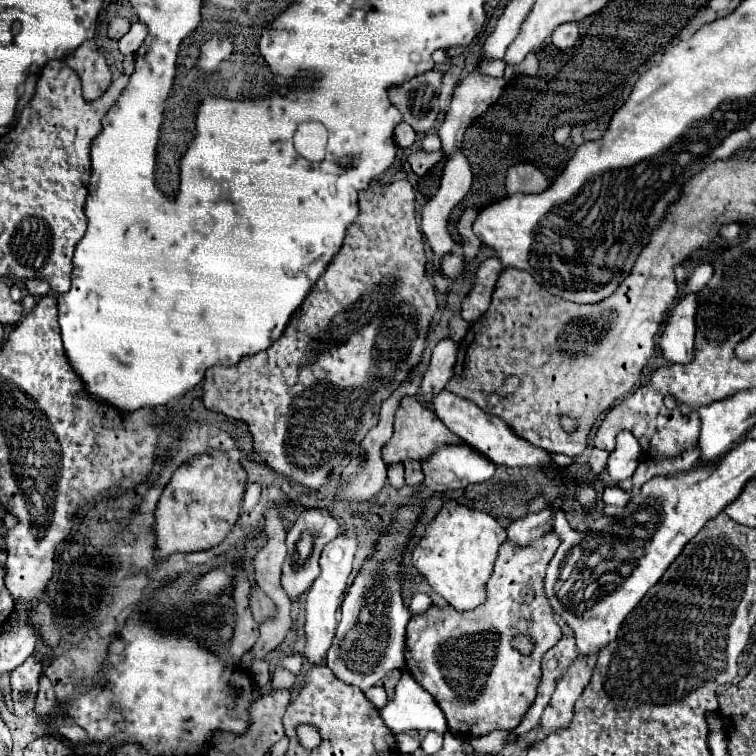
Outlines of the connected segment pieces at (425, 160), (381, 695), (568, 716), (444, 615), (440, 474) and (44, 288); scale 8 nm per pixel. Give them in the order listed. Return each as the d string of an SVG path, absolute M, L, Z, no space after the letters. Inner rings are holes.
M416 150L408 156L408 162L414 170L414 174L424 176L432 166L436 166L442 160L442 152L434 152L434 154L426 154L424 150Z
M374 686L374 688L366 690L364 694L368 696L368 700L370 700L370 702L372 702L376 708L382 708L382 706L386 704L386 700L388 700L388 696L386 696L384 688L378 688L378 686Z
M578 656L576 662L568 668L568 672L558 680L556 692L552 694L550 704L542 714L540 730L544 734L554 734L570 726L574 716L574 704L580 698L584 686L590 682L590 676L592 676L592 670L588 660Z
M554 532L544 538L528 544L526 548L514 546L512 542L504 542L498 550L498 558L494 562L492 578L486 586L486 602L482 602L472 612L456 612L452 606L438 608L432 606L426 614L414 616L406 628L406 666L414 680L424 686L438 706L442 708L448 730L462 738L478 738L490 734L494 730L514 730L530 704L536 698L536 688L542 678L540 660L544 652L554 646L562 632L554 620L554 612L544 596L544 572L558 548L558 536ZM516 636L532 638L532 654L522 654L512 648L512 640Z
M444 446L422 462L422 496L442 490L456 490L470 484L482 484L496 472L496 464L470 446Z
M26 280L26 288L28 288L28 292L30 292L32 296L36 296L36 298L40 298L40 296L44 296L44 294L50 292L48 282L44 282L44 280Z

